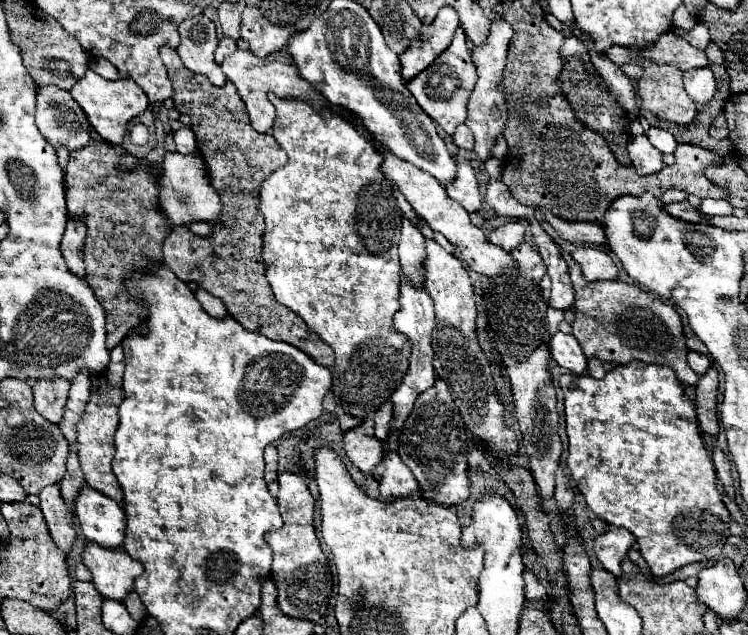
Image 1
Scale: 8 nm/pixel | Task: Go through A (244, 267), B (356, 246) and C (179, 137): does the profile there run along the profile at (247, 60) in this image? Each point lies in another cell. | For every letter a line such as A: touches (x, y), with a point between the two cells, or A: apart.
A: touches (246, 109)
B: touches (289, 98)
C: apart

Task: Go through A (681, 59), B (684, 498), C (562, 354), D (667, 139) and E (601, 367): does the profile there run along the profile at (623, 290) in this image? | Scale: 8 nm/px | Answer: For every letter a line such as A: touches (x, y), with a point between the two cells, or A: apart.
A: apart
B: touches (656, 364)
C: touches (580, 345)
D: apart
E: touches (602, 360)

